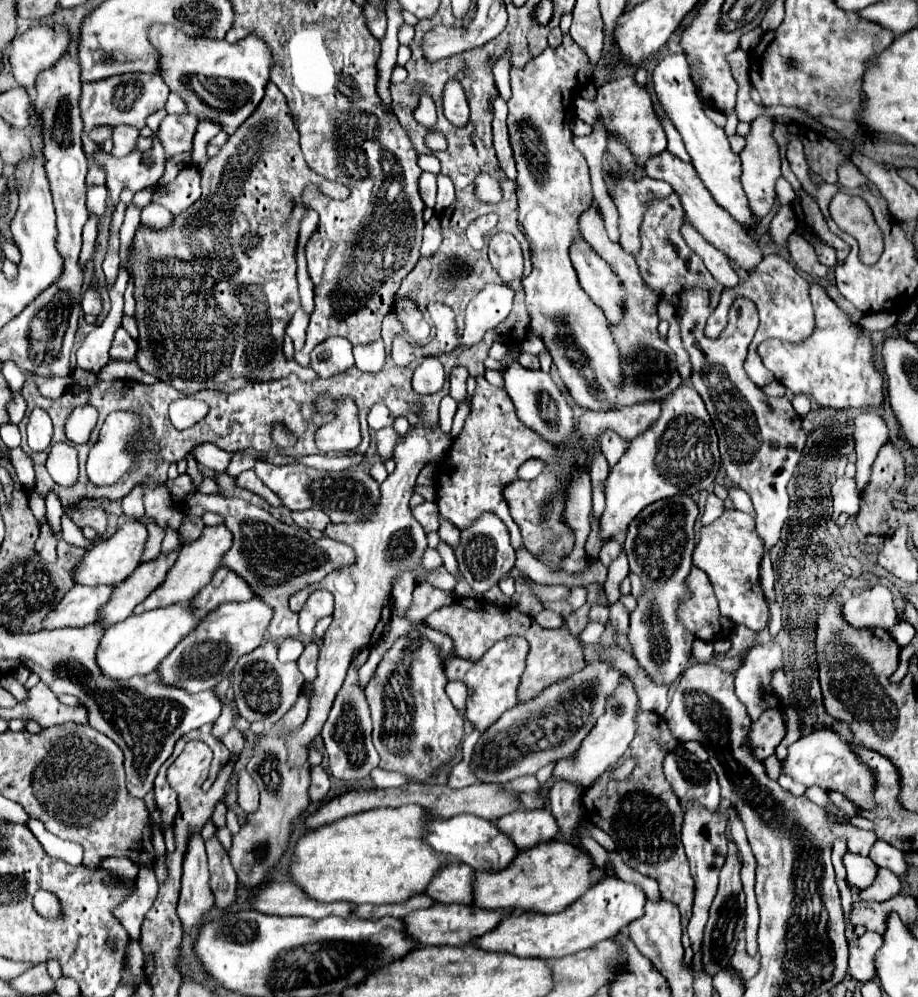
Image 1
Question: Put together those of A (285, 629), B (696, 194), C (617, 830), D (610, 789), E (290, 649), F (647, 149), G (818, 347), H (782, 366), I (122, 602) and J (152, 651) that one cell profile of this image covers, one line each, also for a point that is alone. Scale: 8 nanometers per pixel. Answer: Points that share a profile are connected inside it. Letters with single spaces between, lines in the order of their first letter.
A
B
C D
E
F
G H
I
J

